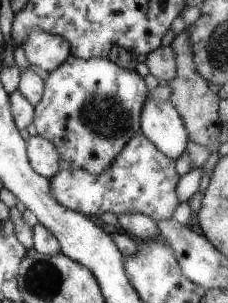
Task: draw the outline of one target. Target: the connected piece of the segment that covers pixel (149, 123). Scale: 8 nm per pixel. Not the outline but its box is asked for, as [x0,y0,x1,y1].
[141,96,188,159]

